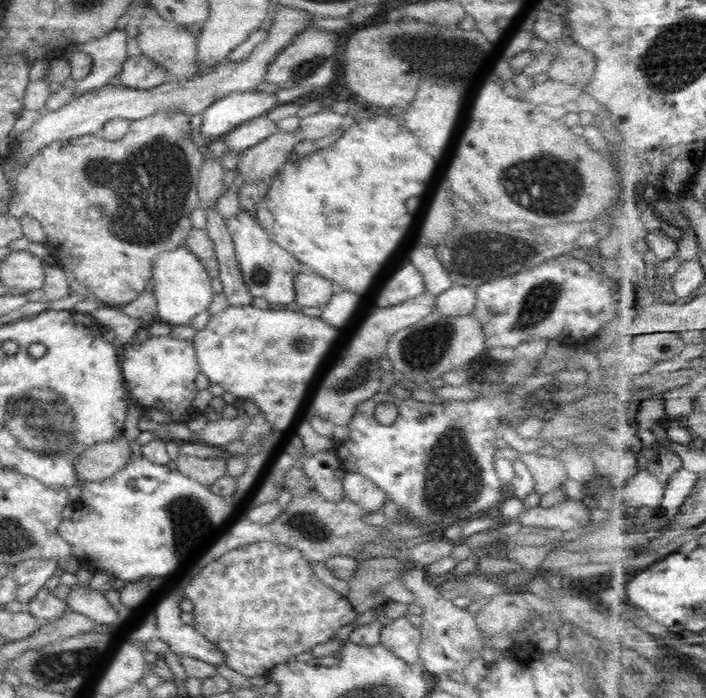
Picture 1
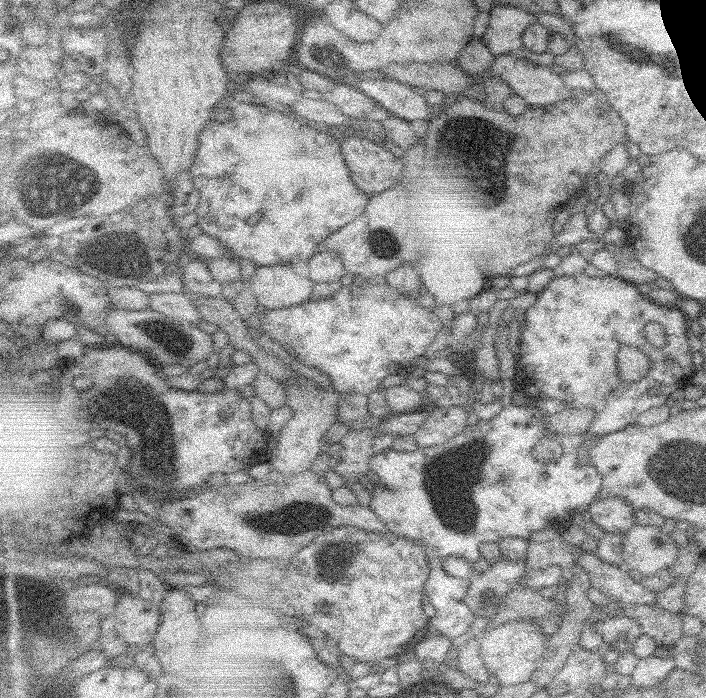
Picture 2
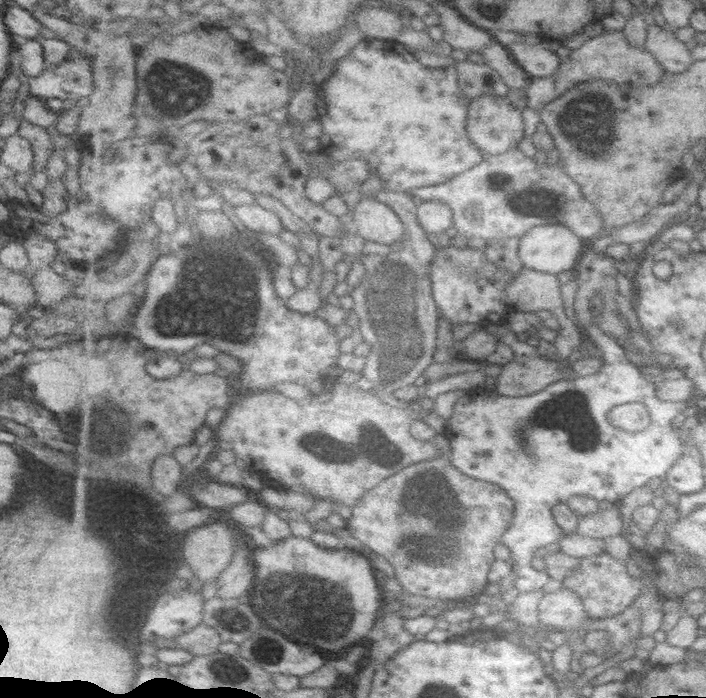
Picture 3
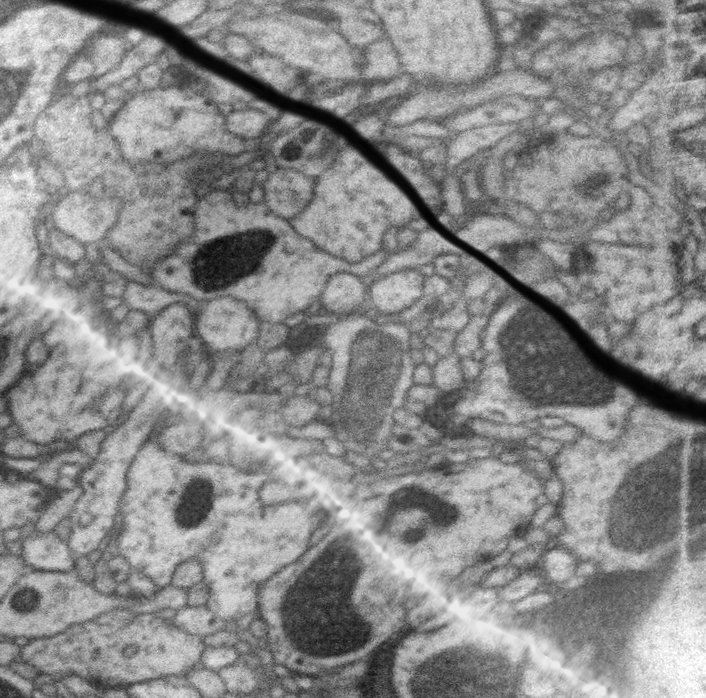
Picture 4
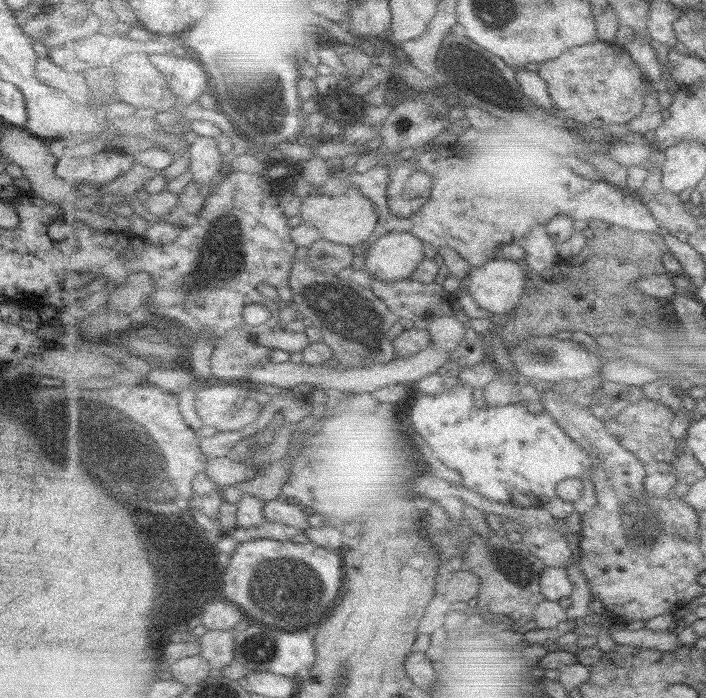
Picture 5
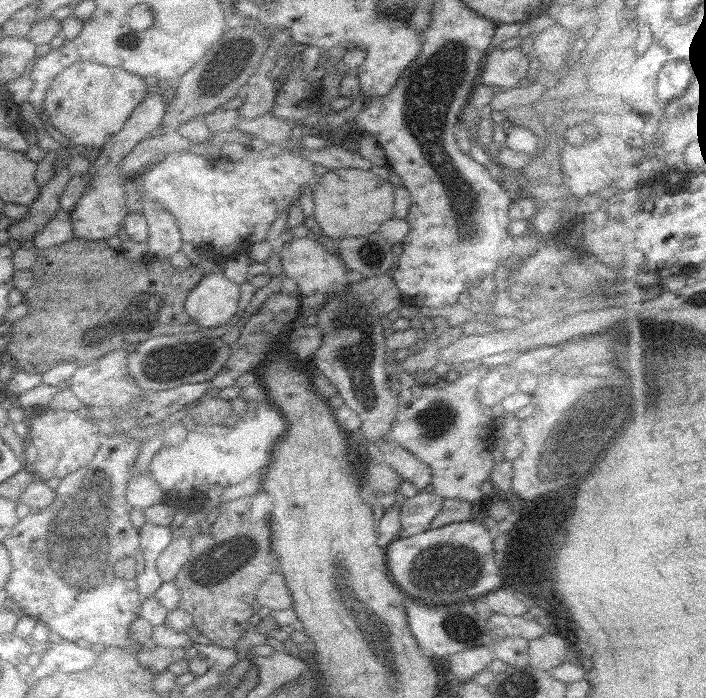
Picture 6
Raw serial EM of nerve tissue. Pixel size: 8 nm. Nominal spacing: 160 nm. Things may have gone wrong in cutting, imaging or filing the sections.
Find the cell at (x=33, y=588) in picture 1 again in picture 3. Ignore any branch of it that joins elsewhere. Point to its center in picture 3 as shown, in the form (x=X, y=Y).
(x=688, y=477)

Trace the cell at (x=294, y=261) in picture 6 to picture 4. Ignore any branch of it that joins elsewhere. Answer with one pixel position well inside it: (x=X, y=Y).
(x=343, y=293)

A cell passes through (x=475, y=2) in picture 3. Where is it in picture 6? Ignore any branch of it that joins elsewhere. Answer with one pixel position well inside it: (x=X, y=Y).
(x=187, y=22)

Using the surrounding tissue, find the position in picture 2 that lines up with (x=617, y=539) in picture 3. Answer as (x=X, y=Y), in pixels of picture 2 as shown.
(x=548, y=571)

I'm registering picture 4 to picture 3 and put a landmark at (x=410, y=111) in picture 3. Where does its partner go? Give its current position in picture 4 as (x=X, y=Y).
(x=371, y=178)

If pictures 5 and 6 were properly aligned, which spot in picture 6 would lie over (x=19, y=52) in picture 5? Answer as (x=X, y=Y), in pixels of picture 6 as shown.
(x=664, y=24)

